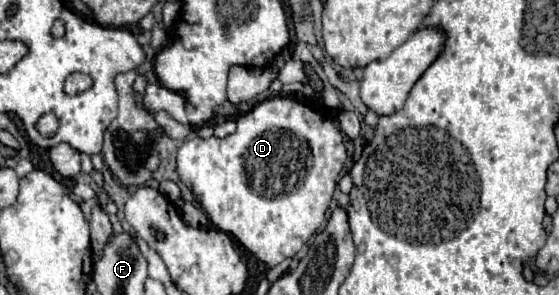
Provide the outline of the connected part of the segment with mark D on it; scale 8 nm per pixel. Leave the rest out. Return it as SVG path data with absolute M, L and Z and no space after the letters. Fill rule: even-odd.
M288 96L262 100L250 112L238 116L238 128L234 134L224 138L196 136L186 140L178 150L176 160L180 180L194 192L216 228L238 238L258 260L272 268L282 260L292 258L326 220L338 174L348 160L342 130L334 123L321 112L314 112L306 104Z

